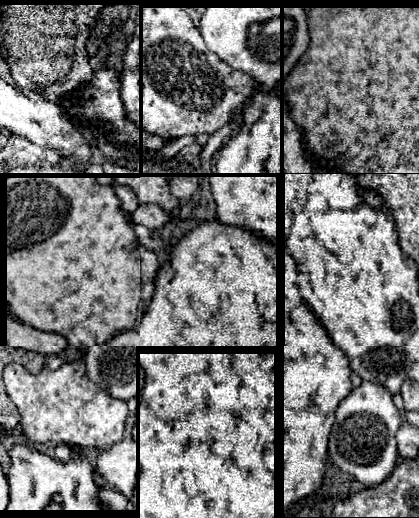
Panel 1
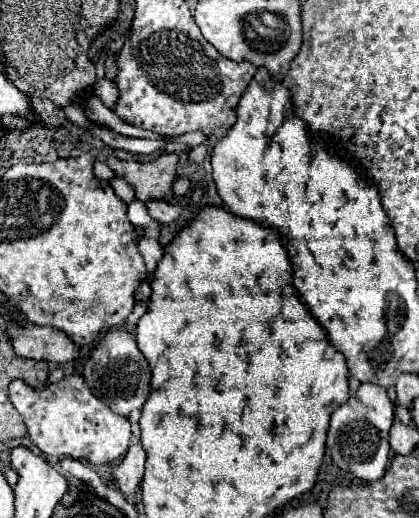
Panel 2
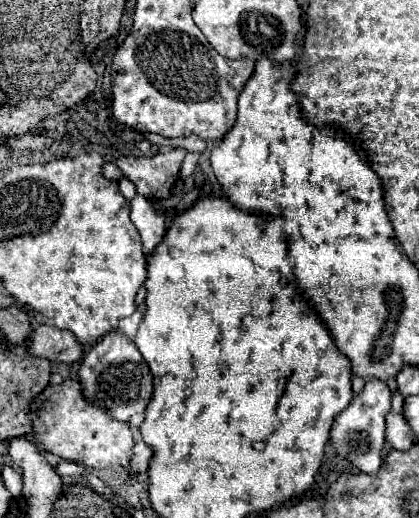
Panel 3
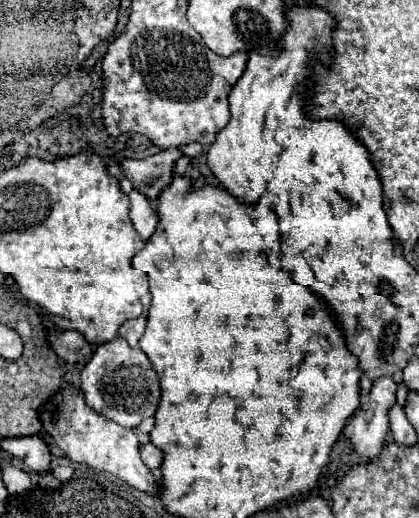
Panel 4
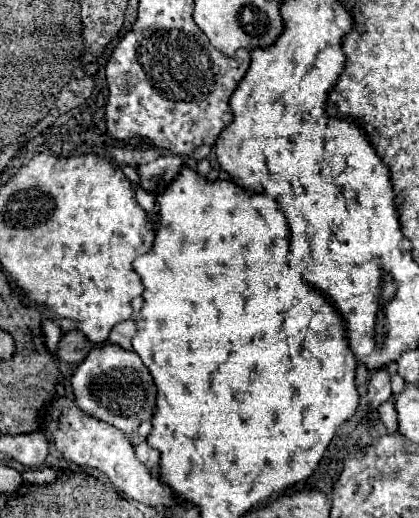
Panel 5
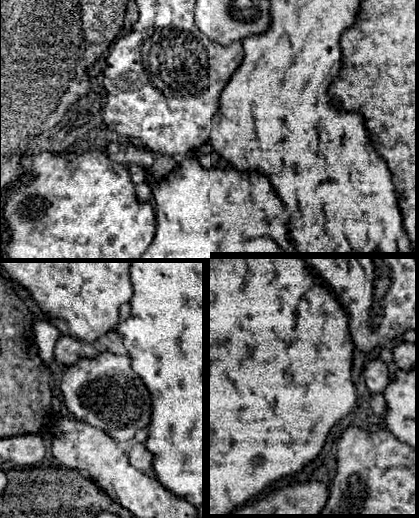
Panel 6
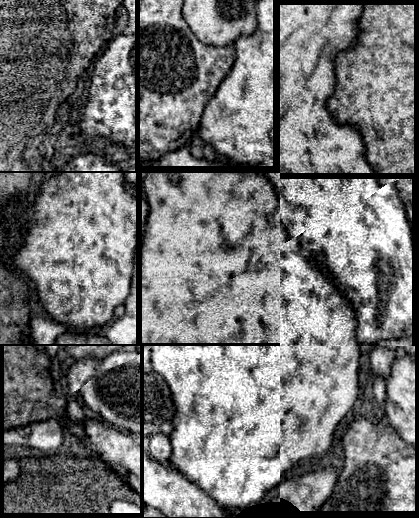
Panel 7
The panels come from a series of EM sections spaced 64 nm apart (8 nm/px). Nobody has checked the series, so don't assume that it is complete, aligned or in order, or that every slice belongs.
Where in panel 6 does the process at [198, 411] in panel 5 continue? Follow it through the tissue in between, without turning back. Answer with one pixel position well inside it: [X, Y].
[251, 361]

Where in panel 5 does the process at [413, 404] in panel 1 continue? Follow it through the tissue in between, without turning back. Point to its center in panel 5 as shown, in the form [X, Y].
[412, 363]

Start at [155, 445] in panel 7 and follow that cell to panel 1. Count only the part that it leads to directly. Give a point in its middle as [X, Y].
[119, 466]

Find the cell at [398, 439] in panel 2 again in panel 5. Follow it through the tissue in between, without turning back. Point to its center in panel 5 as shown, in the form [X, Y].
[388, 413]

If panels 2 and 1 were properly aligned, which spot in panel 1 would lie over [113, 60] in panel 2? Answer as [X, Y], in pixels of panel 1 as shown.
[112, 65]

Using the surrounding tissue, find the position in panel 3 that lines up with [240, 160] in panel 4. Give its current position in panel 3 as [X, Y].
[246, 161]

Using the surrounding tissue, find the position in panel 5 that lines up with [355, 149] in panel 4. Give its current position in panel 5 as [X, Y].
[361, 150]

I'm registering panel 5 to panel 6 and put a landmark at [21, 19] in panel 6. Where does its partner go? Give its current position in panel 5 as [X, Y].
[21, 20]

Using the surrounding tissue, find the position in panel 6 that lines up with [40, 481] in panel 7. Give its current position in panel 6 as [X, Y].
[23, 492]

